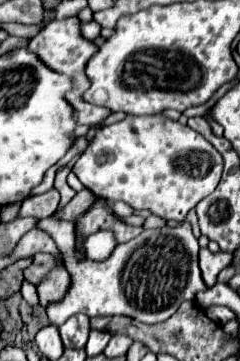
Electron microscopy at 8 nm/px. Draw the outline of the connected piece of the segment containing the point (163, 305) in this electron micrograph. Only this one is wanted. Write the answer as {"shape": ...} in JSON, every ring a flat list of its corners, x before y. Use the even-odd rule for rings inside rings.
{"shape":[[48,217,39,220,37,227,53,237,58,249,63,253,65,269,71,275,71,285,65,297,47,305,47,317,53,325,63,325,75,313,85,313,89,317,127,315,141,323,159,323,169,319,183,301,195,299,195,293,205,289,197,265,199,243,191,231,191,223,187,221,177,227,147,229,135,239,119,243,105,261,93,259,79,261,72,254,66,255,66,249,75,242,74,222],[121,273,123,273,123,289,121,289]]}

